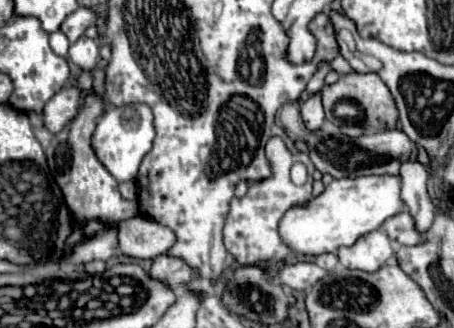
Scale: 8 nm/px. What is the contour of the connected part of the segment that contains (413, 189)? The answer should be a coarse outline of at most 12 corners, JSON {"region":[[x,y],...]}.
{"region":[[416,159],[402,165],[400,197],[416,229],[432,227],[428,173]]}

